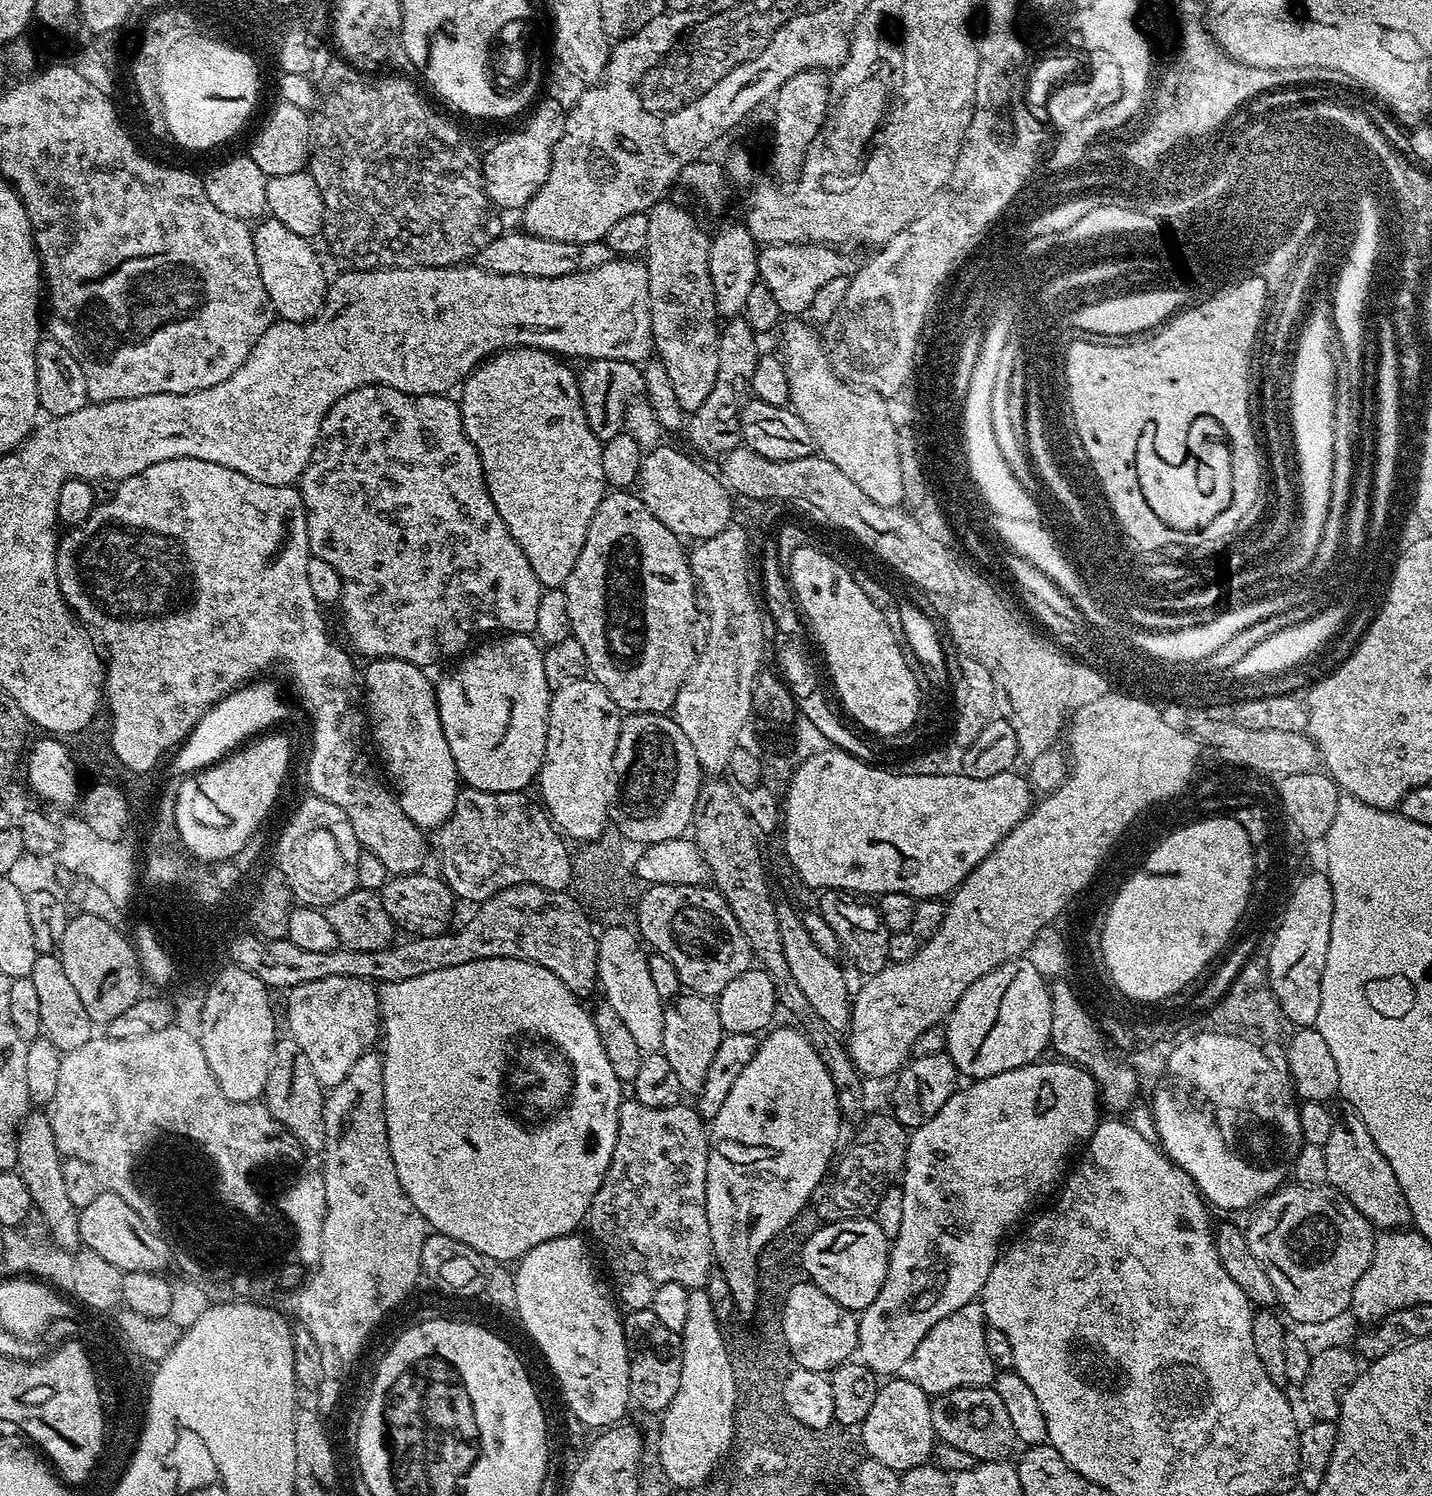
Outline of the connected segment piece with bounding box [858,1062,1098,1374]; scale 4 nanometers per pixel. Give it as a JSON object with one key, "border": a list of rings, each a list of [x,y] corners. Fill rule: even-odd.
{"border":[[[1037,1062],[1014,1070],[1006,1070],[1002,1074],[994,1074],[985,1080],[972,1080],[969,1083],[969,1088],[961,1087],[956,1091],[946,1102],[946,1106],[942,1106],[942,1110],[938,1110],[938,1114],[934,1114],[934,1118],[930,1118],[930,1122],[926,1122],[922,1127],[915,1129],[911,1133],[902,1165],[902,1187],[904,1190],[902,1230],[891,1245],[888,1254],[886,1282],[882,1282],[882,1290],[878,1290],[878,1298],[874,1298],[874,1302],[870,1302],[870,1306],[865,1308],[858,1316],[860,1322],[858,1356],[871,1372],[877,1374],[883,1374],[883,1372],[890,1372],[886,1374],[899,1373],[901,1371],[899,1368],[903,1364],[905,1367],[911,1361],[913,1354],[918,1350],[918,1342],[922,1342],[922,1338],[926,1338],[926,1334],[934,1325],[942,1322],[942,1318],[946,1318],[946,1314],[954,1314],[954,1310],[958,1310],[958,1306],[966,1306],[973,1303],[983,1293],[986,1278],[1001,1255],[1002,1245],[1005,1243],[1004,1235],[1007,1234],[1008,1227],[1039,1196],[1044,1196],[1047,1192],[1052,1191],[1052,1193],[1055,1193],[1061,1187],[1062,1181],[1070,1168],[1068,1155],[1076,1147],[1079,1149],[1081,1145],[1091,1140],[1093,1134],[1095,1134],[1098,1123],[1098,1117],[1096,1117],[1096,1104],[1098,1108],[1098,1085],[1096,1079],[1078,1064],[1071,1062],[1056,1062],[1060,1064],[1044,1063]]]}

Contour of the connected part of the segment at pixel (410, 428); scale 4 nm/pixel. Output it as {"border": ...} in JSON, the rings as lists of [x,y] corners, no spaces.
{"border":[[[368,384],[365,388],[338,398],[322,422],[320,437],[308,469],[298,481],[298,491],[308,512],[308,551],[311,555],[322,558],[322,562],[330,562],[330,566],[338,570],[344,595],[344,628],[352,639],[351,647],[356,647],[364,658],[405,660],[411,664],[429,666],[428,664],[436,664],[447,656],[459,657],[467,653],[470,648],[468,643],[483,632],[532,634],[536,630],[538,602],[544,588],[538,574],[534,574],[526,554],[510,534],[506,522],[502,522],[502,514],[498,514],[484,481],[484,467],[478,450],[464,433],[460,405],[455,399],[447,400],[448,398],[444,394],[411,396],[385,384]]]}

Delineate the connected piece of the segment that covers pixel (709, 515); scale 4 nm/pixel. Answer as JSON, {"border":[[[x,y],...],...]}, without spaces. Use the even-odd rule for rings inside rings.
{"border":[[[666,444],[647,451],[640,462],[638,495],[644,504],[675,535],[699,542],[718,534],[733,523],[732,500],[723,479],[707,472],[690,457]]]}

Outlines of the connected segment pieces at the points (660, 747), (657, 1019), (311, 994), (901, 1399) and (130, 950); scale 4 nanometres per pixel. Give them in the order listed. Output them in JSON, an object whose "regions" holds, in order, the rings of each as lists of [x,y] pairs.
{"regions":[[[[638,712],[628,714],[621,719],[620,737],[618,738],[618,746],[616,747],[616,757],[614,758],[614,766],[612,767],[612,779],[614,781],[614,799],[610,809],[610,820],[616,828],[628,840],[633,840],[639,846],[647,846],[650,844],[665,842],[667,839],[678,839],[683,837],[685,833],[693,827],[693,816],[695,814],[695,804],[698,802],[698,796],[702,785],[702,773],[700,771],[700,763],[698,758],[694,758],[694,746],[690,746],[690,738],[686,738],[686,734],[682,734],[682,730],[676,725],[675,719],[671,715],[661,714],[659,712]]],[[[604,928],[603,931],[599,933],[596,942],[596,953],[598,954],[598,988],[601,993],[604,991],[603,999],[610,1006],[614,1006],[614,1011],[622,1018],[622,1023],[629,1028],[630,1034],[634,1037],[634,1042],[638,1042],[641,1052],[647,1054],[650,1052],[661,1051],[661,1049],[664,1047],[664,1009],[666,1004],[665,1001],[661,1000],[660,995],[658,994],[658,989],[654,987],[654,982],[650,979],[650,966],[648,965],[649,953],[646,951],[641,937],[630,928]]],[[[321,978],[318,982],[302,982],[302,986],[291,989],[287,996],[290,1039],[298,1042],[302,1054],[306,1054],[306,1062],[310,1062],[310,1070],[314,1070],[321,1088],[338,1086],[350,1074],[350,1066],[381,1035],[377,989],[369,981],[358,978]]],[[[896,1376],[877,1389],[874,1403],[860,1425],[865,1453],[898,1473],[927,1463],[935,1453],[936,1432],[931,1421],[931,1397],[913,1379]]],[[[76,914],[62,934],[58,955],[74,991],[78,994],[86,1014],[90,1014],[93,1025],[106,1026],[110,1021],[138,1002],[145,991],[146,976],[141,971],[140,960],[133,941],[123,936],[120,928],[115,928],[102,918]]]]}

